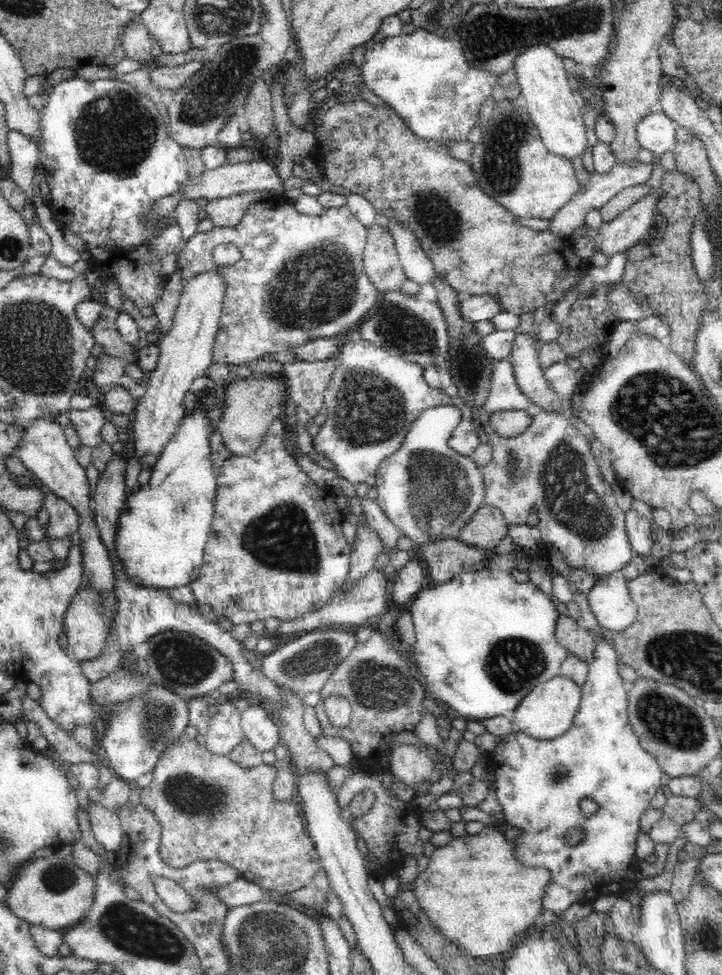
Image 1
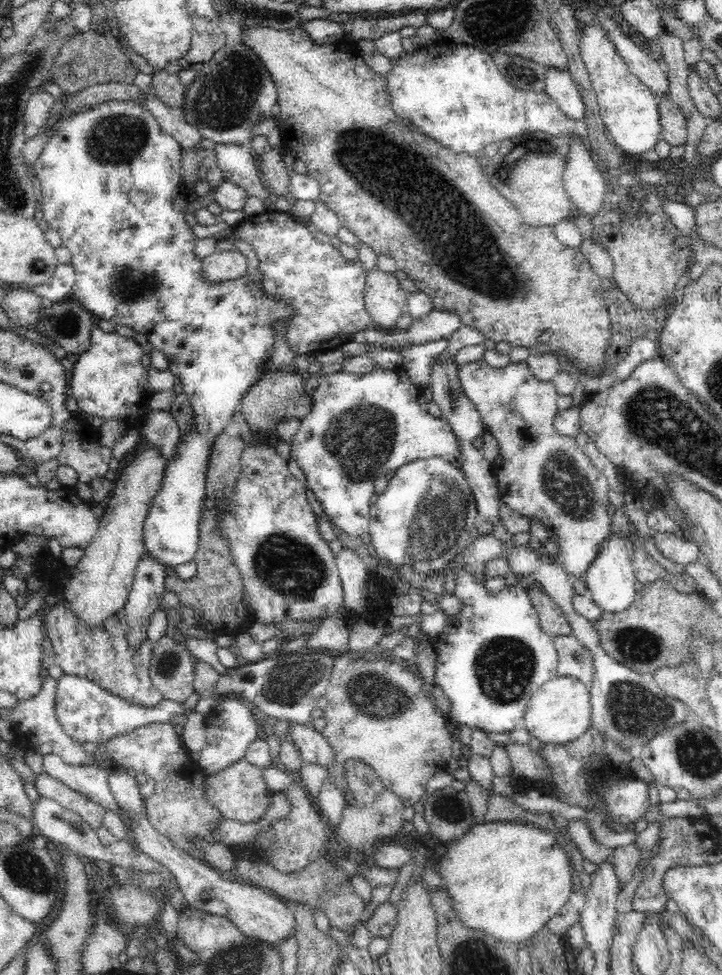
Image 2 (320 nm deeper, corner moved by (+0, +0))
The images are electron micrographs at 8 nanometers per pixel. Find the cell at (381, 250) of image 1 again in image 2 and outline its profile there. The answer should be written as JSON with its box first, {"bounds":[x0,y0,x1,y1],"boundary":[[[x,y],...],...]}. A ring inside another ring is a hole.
{"bounds":[365,266,408,330],"boundary":[[[377,266],[367,271],[365,285],[365,305],[373,325],[382,330],[396,329],[408,292],[400,287],[394,273],[384,273]]]}

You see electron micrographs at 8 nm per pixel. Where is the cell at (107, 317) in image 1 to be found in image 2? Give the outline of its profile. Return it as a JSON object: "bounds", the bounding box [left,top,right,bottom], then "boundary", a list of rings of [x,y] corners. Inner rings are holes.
{"bounds":[33,300,95,353],"boundary":[[[76,300],[45,303],[39,310],[33,329],[64,347],[68,353],[83,353],[90,346],[90,337],[95,324],[93,314]]]}

